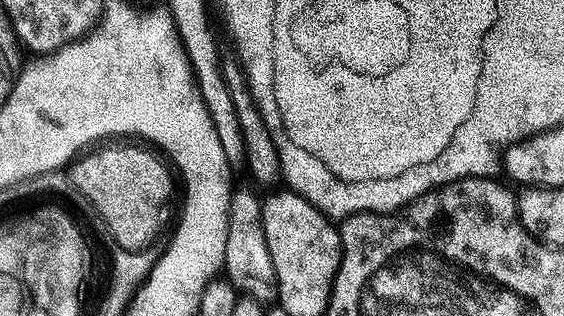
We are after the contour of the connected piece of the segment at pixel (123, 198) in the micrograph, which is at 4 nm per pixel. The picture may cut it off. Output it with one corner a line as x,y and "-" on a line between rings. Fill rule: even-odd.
119,143
107,153
102,152
94,157
84,154
70,168
75,172
77,183
85,191
83,199
93,205
95,213
103,213
107,217
117,239
127,247
143,245
153,235
159,223
159,207
165,196
173,192
172,172
163,165
164,160
158,154
153,155
150,148
133,145

